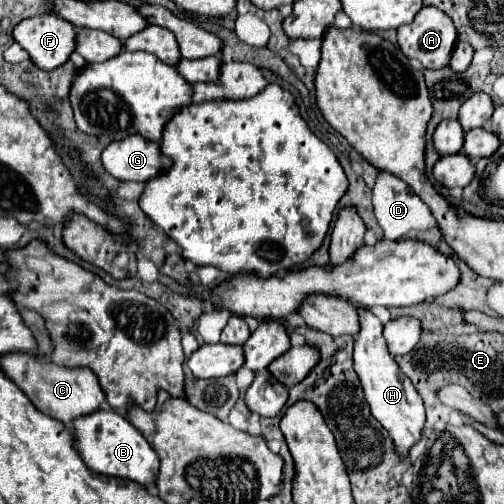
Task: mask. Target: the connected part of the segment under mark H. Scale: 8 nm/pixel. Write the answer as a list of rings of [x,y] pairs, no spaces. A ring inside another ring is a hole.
[[[365,307],[359,309],[359,323],[361,331],[355,337],[355,349],[353,349],[353,361],[355,361],[355,373],[359,375],[363,395],[371,407],[371,413],[375,419],[385,427],[389,437],[393,439],[395,453],[399,459],[407,459],[411,447],[421,439],[423,425],[425,425],[425,407],[415,391],[411,379],[401,373],[395,359],[389,355],[385,339],[383,339],[383,325],[379,319]]]

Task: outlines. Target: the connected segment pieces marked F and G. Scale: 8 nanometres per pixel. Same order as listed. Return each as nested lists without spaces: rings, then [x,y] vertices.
[[[55,13],[23,19],[13,29],[13,39],[29,53],[31,61],[45,71],[63,65],[75,47],[75,29]]]
[[[129,135],[121,141],[111,141],[103,149],[103,167],[121,181],[149,181],[171,167],[171,159],[163,157],[159,143],[141,135]]]

